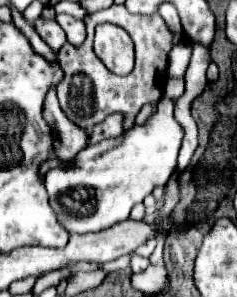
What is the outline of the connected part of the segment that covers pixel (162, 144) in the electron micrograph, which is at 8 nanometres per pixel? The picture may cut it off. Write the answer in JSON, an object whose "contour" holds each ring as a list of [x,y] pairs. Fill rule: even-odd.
{"contour":[[[163,96],[157,110],[147,118],[145,124],[135,124],[123,136],[115,140],[101,140],[99,144],[89,144],[73,160],[71,170],[53,168],[45,176],[45,186],[49,192],[51,206],[55,208],[59,220],[69,232],[101,232],[129,218],[135,204],[143,202],[145,196],[157,186],[165,186],[177,166],[177,152],[181,148],[183,128],[175,120],[173,100]],[[77,188],[89,188],[95,192],[95,212],[87,216],[65,214],[59,198]],[[85,218],[85,220],[79,220]]]}

